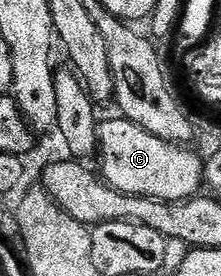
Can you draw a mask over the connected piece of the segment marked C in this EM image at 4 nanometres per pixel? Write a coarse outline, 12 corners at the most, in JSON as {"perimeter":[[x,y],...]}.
{"perimeter":[[133,121],[99,124],[102,178],[121,193],[182,203],[205,163]]}

